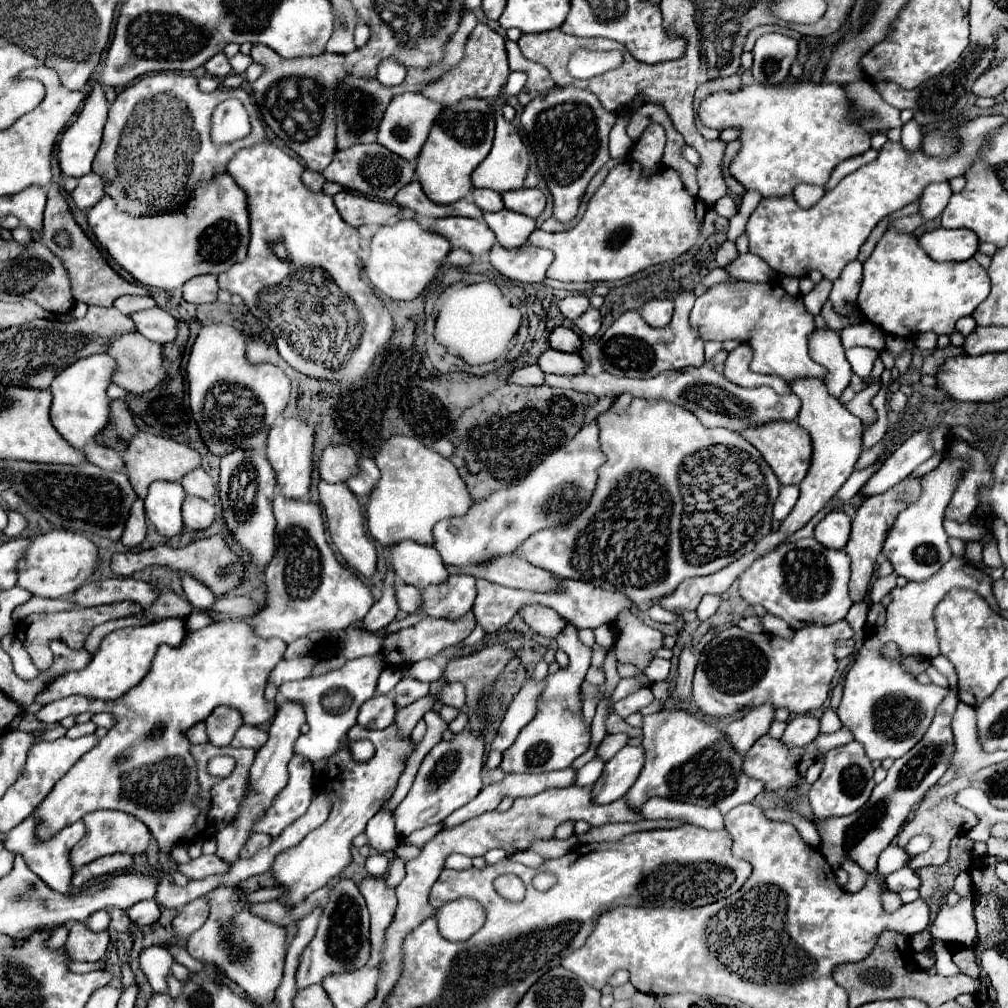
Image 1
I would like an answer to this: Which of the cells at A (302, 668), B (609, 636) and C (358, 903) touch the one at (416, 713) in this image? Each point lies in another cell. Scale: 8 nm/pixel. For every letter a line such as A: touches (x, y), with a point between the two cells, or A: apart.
A: apart
B: apart
C: apart

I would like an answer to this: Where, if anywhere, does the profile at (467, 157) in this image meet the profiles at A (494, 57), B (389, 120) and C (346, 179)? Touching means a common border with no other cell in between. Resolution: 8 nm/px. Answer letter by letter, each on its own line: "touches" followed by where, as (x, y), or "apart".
A: touches (471, 98)
B: touches (429, 131)
C: touches (414, 168)

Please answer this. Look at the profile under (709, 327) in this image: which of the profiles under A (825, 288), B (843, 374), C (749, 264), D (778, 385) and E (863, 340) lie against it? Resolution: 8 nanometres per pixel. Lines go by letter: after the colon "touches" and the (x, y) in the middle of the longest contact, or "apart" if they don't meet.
A: touches (805, 307)
B: touches (812, 358)
C: touches (754, 281)
D: touches (760, 372)
E: apart

